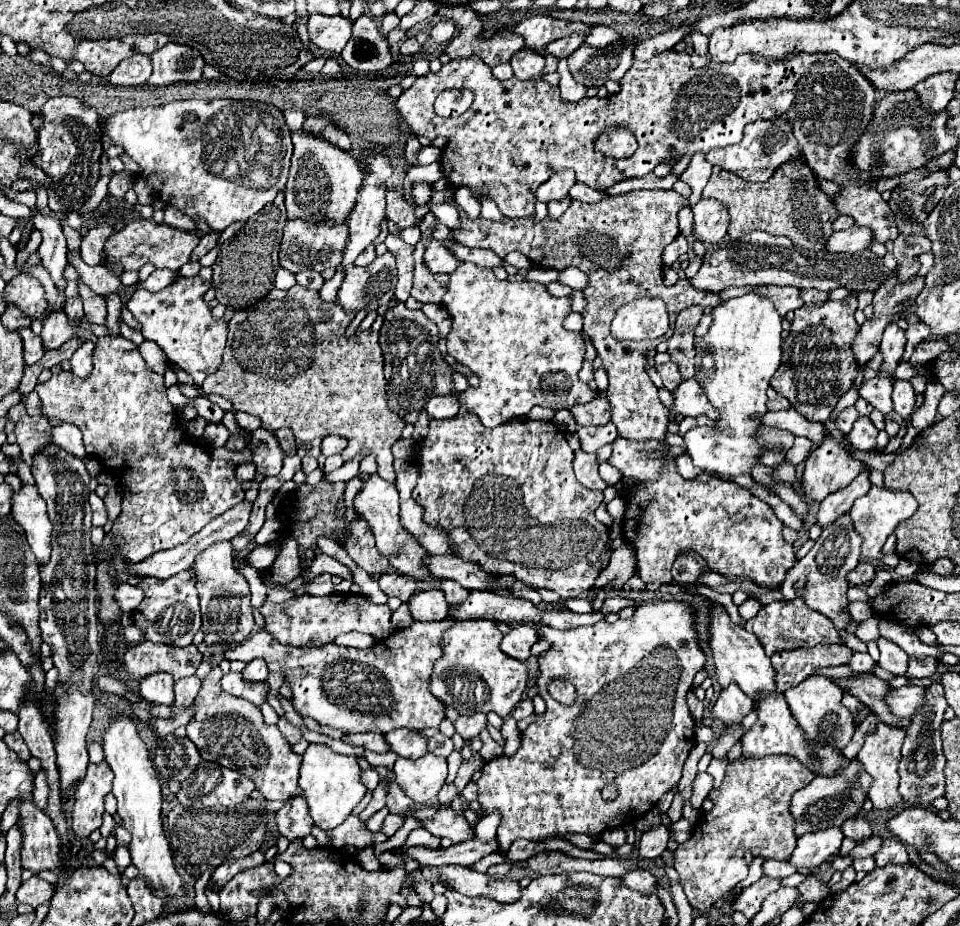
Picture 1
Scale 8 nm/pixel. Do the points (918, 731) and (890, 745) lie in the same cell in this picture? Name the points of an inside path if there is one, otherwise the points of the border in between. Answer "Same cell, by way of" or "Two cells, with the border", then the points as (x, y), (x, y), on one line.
Two cells, with the border (902, 800), (901, 794), (898, 790), (900, 785), (900, 775), (898, 772), (898, 768), (900, 760), (902, 759), (902, 746), (906, 737), (906, 730)

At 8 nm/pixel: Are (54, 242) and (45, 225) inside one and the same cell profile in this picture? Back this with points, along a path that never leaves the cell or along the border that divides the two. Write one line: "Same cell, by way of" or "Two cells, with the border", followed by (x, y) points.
Same cell, by way of (47, 236)

